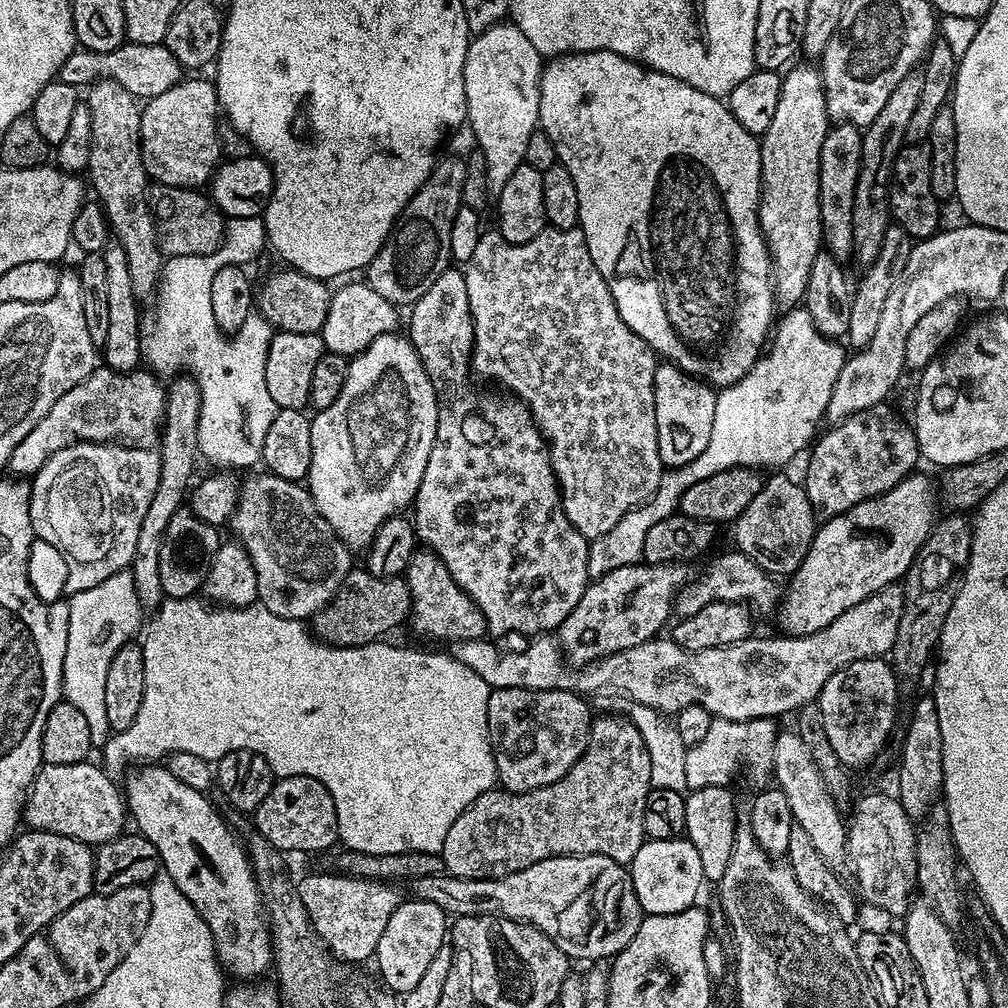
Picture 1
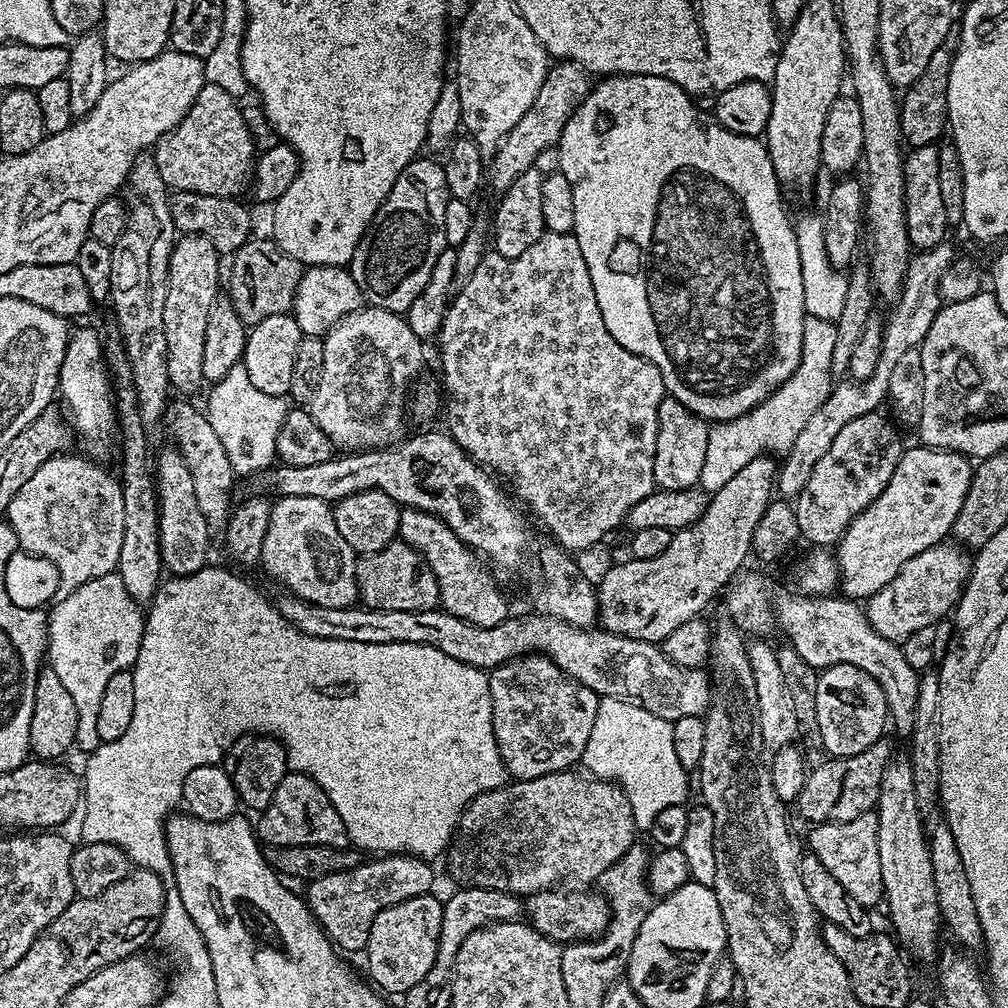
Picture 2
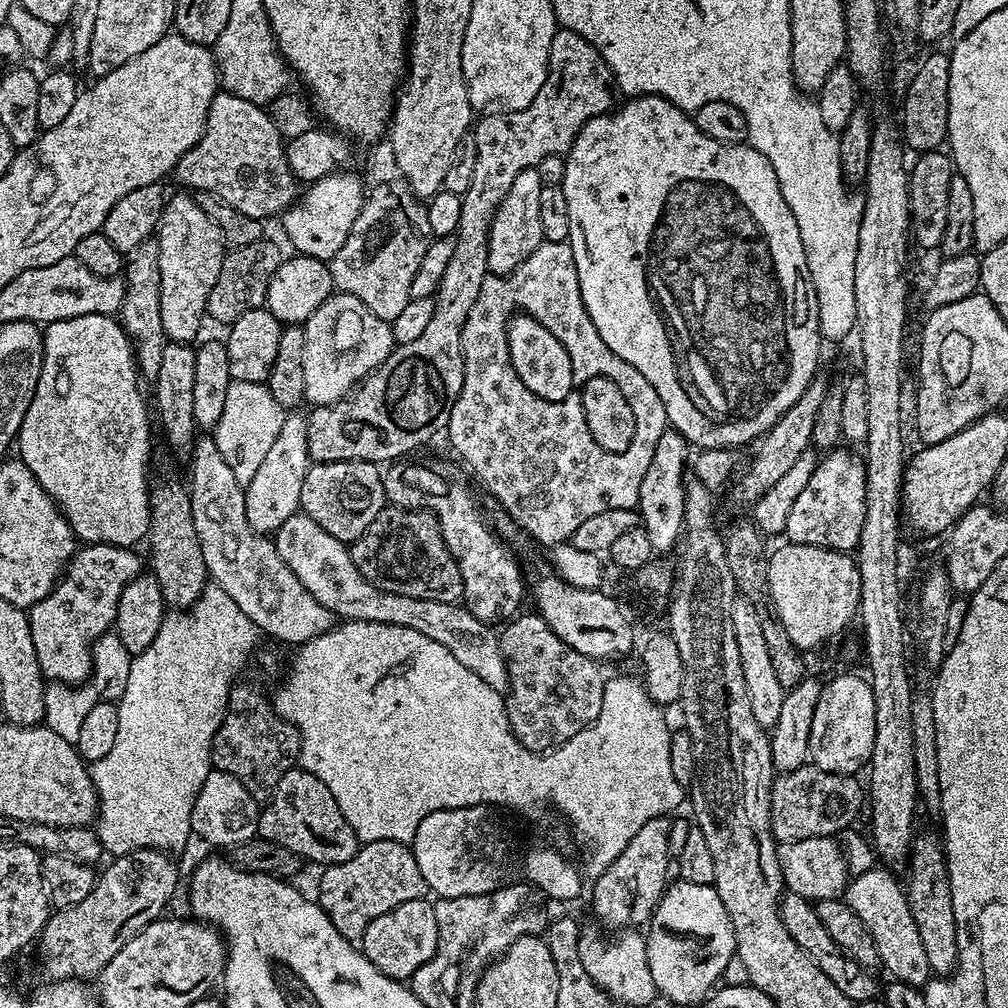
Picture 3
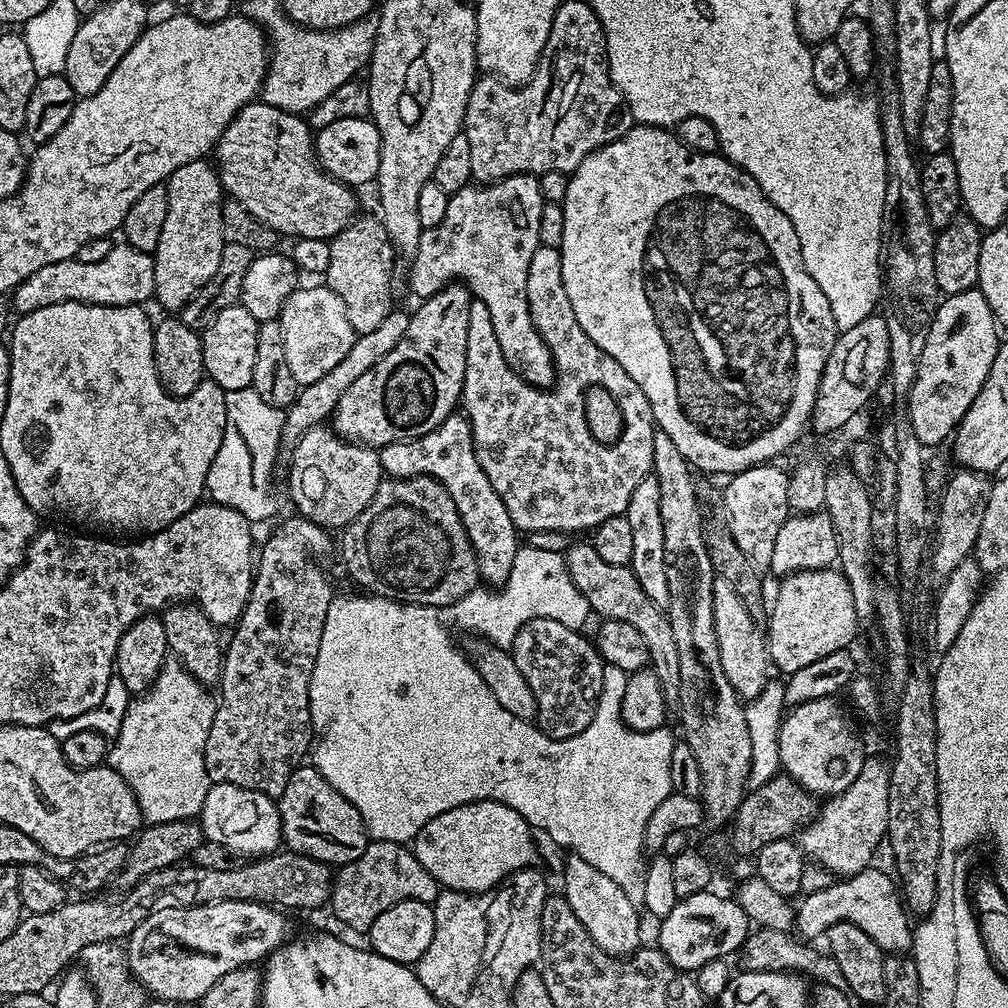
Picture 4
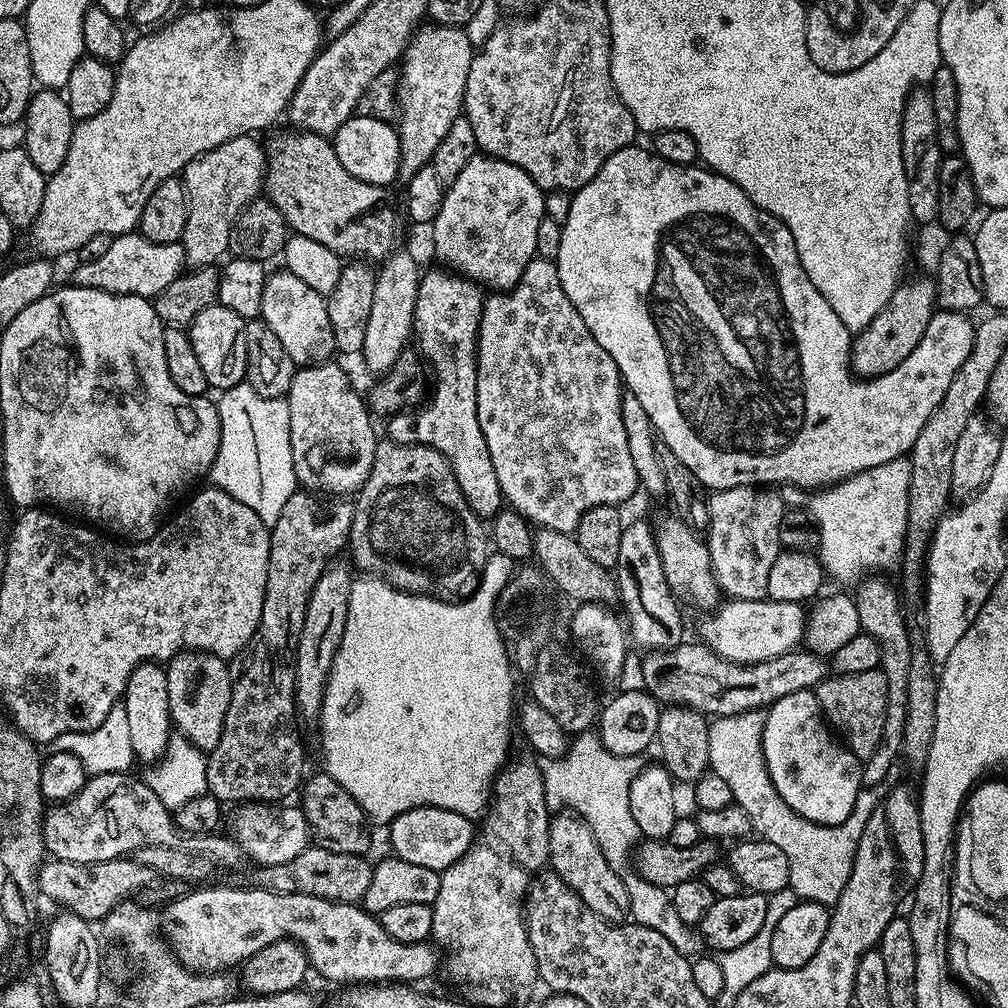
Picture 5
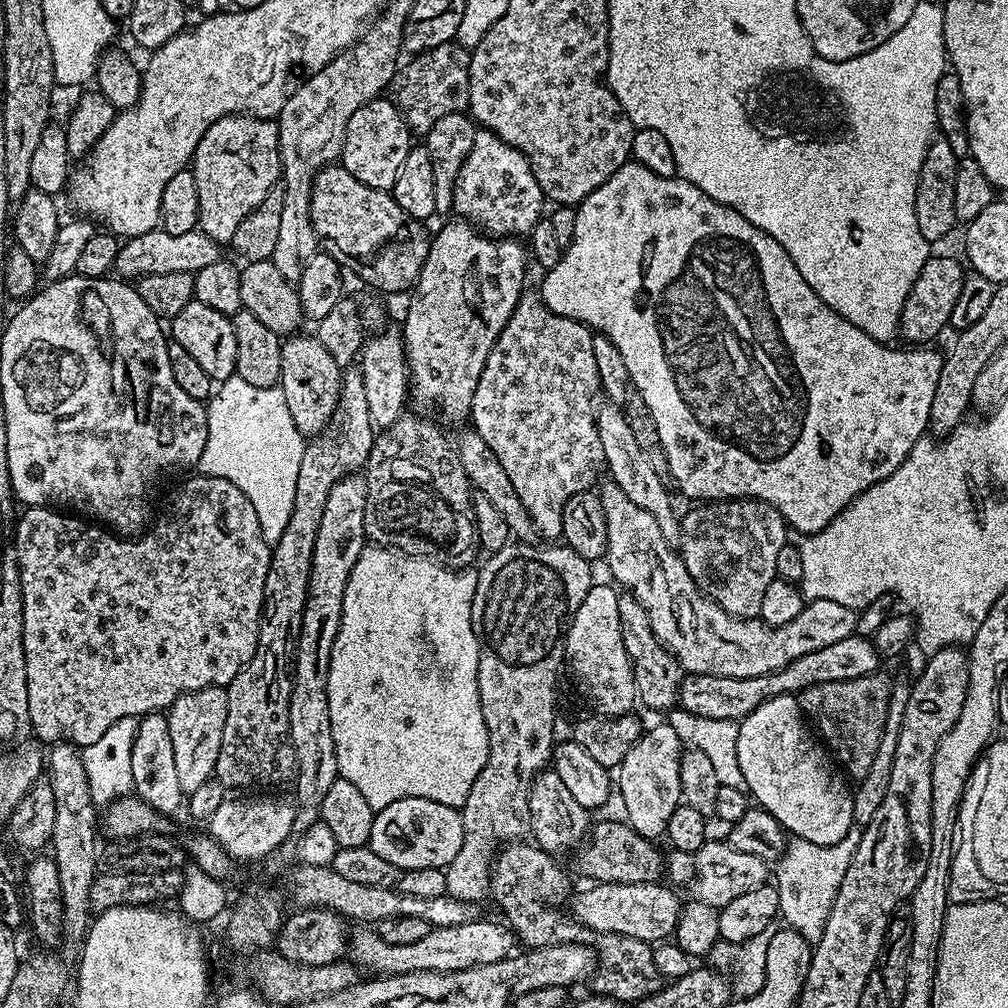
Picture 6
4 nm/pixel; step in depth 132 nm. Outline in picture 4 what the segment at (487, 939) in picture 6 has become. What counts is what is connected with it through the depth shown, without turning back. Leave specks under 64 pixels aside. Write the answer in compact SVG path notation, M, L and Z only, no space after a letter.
M218 902L197 908L167 908L158 910L146 918L127 937L126 951L128 965L132 976L145 993L151 994L157 1000L173 1000L181 1006L198 1002L222 978L222 974L230 974L235 968L247 968L263 961L274 949L280 947L289 939L288 920L283 911L272 908L268 904L258 902Z

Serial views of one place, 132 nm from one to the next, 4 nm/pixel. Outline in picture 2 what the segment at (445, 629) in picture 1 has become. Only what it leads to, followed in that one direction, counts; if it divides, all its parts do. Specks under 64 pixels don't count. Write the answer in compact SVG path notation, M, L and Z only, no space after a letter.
M401 507L398 536L423 558L426 566L430 566L440 591L439 607L445 612L474 626L498 626L498 622L508 619L508 600L496 585L495 578L484 569L485 561L464 544L462 538L458 538L458 534L454 534L454 530L442 522L442 518L417 508Z

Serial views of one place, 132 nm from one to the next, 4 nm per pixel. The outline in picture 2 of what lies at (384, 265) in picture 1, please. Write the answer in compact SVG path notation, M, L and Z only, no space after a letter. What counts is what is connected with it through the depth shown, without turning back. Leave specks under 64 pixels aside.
M417 158L412 160L402 174L394 182L390 194L386 194L384 204L374 214L374 218L368 223L364 231L364 237L358 242L350 261L350 271L354 282L358 282L360 292L365 301L373 308L385 308L391 312L407 313L408 307L426 290L426 282L430 282L430 274L437 271L436 263L440 255L446 252L446 206L449 202L448 187L446 186L446 174L443 163L439 159L424 160Z

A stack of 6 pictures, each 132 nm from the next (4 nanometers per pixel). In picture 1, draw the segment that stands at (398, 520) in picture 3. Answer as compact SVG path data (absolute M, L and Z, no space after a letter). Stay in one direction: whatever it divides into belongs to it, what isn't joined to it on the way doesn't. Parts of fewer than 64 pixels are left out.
M352 570L336 595L323 609L312 616L310 631L315 639L336 648L356 648L381 639L383 632L392 632L412 614L412 595L404 578L371 576L367 570Z

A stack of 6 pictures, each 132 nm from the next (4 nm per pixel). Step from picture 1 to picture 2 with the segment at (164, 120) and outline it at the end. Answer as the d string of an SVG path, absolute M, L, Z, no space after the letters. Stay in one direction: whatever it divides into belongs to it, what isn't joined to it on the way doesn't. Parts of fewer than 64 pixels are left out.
M205 83L196 101L189 104L186 118L157 139L154 159L168 189L233 198L245 191L258 148L252 145L252 132L238 105L221 87Z

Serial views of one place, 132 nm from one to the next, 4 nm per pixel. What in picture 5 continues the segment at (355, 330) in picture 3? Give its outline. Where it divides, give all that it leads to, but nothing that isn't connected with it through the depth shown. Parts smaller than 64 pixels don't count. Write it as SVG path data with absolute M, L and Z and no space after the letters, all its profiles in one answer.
M279 270L267 277L262 290L260 316L264 323L274 330L274 335L282 342L286 354L294 358L297 366L323 364L333 359L336 352L334 330L330 330L328 301L318 290L310 290L306 282L294 278L287 270Z

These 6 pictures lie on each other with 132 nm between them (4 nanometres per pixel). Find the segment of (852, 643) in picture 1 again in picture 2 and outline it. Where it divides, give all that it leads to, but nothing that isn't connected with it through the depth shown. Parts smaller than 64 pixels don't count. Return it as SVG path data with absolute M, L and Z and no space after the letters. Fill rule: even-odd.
M941 542L922 550L922 554L914 554L878 594L868 597L866 613L870 626L890 642L903 645L904 640L918 635L923 628L939 624L960 601L972 562L973 557L955 542ZM284 594L278 600L280 613L288 619L302 634L310 634L314 638L330 638L338 642L418 642L418 646L434 646L434 650L442 650L442 654L450 654L450 658L458 658L475 668L491 670L502 664L510 664L529 654L547 656L571 680L577 680L582 686L594 690L597 696L603 698L618 698L631 700L633 704L640 704L650 714L658 714L658 718L673 721L678 718L704 716L708 705L712 702L712 681L707 671L699 668L683 668L664 653L663 647L651 644L638 638L626 638L613 632L593 630L592 628L578 628L567 624L553 616L509 615L507 620L498 622L498 626L474 626L462 618L454 618L454 614L445 612L443 608L434 610L378 610L363 606L351 606L342 609L327 609L326 606L308 604L299 597Z

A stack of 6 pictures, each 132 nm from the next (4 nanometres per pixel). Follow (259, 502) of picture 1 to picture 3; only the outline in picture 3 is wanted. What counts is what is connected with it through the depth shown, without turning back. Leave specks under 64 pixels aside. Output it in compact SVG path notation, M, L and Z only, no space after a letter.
M299 512L291 516L274 534L276 552L294 572L295 576L322 606L338 618L406 626L425 634L439 645L445 646L466 670L478 674L486 686L504 694L508 691L508 664L504 661L500 639L491 625L470 614L461 603L437 602L433 599L411 598L374 587L354 565L351 549L345 541L327 534L322 526Z

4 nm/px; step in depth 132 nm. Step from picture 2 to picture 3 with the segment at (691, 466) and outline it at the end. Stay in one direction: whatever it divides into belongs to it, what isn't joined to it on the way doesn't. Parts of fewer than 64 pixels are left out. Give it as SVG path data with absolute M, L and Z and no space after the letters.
M665 430L662 438L658 438L658 446L654 446L654 458L650 458L650 466L646 469L646 474L642 478L642 490L640 491L640 503L638 505L638 516L642 521L642 526L648 532L650 546L653 553L664 554L681 539L684 532L684 490L686 487L686 475L684 471L689 471L690 456L688 460L690 445L686 437L675 430Z

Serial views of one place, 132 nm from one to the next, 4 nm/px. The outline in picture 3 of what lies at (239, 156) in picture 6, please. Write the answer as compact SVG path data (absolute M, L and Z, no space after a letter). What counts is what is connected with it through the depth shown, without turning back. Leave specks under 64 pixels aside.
M184 194L188 196L176 196L167 201L164 206L164 213L160 219L158 229L158 274L160 275L160 309L162 310L162 330L165 337L174 344L186 344L195 341L195 336L200 332L200 323L206 320L207 299L210 298L214 284L218 281L219 271L222 270L224 255L226 253L226 245L224 236L220 232L220 228L212 221L207 214L200 209L197 197L192 194Z

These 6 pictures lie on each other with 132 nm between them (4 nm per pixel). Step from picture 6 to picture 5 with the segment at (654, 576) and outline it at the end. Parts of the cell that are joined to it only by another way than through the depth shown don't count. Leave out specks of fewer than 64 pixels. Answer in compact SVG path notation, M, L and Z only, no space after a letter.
M729 599L700 624L699 639L724 660L735 664L757 664L793 651L805 639L804 604L777 600Z

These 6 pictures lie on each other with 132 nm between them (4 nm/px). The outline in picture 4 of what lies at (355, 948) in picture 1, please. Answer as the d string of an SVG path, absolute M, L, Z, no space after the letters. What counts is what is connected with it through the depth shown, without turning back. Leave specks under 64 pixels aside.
M372 840L362 858L354 858L354 862L341 864L335 869L330 909L346 927L364 934L382 910L390 910L390 906L407 900L421 900L433 905L441 891L438 881L422 862L418 862L411 847L389 840Z

